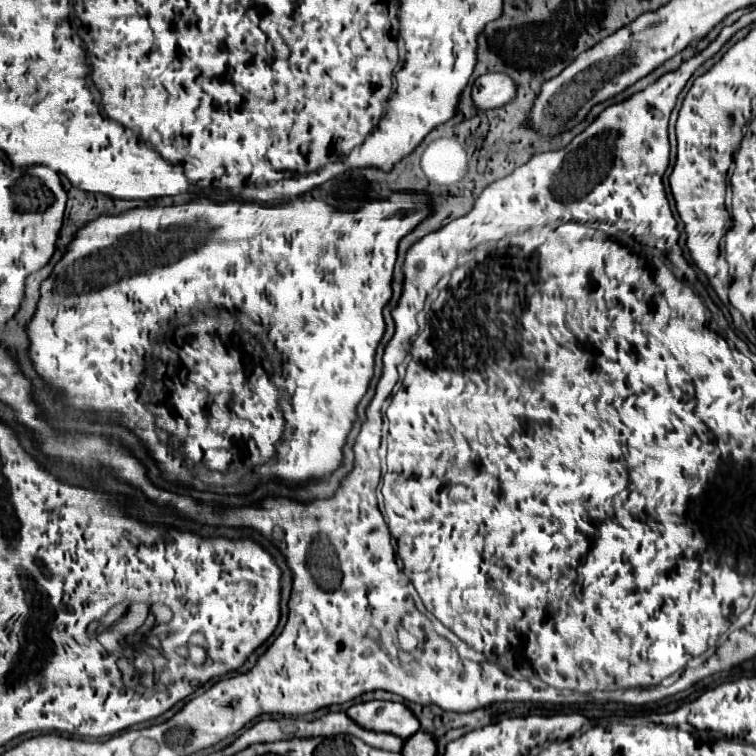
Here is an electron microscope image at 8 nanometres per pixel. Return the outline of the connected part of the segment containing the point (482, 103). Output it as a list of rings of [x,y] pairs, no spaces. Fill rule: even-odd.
[[[485,73],[473,85],[473,101],[479,109],[495,109],[517,97],[517,85],[509,75]]]

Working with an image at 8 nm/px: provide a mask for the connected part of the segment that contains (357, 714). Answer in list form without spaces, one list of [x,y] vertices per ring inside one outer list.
[[[367,701],[357,703],[347,709],[347,715],[369,731],[381,731],[397,735],[399,739],[409,739],[419,731],[419,721],[401,703],[389,701]]]

